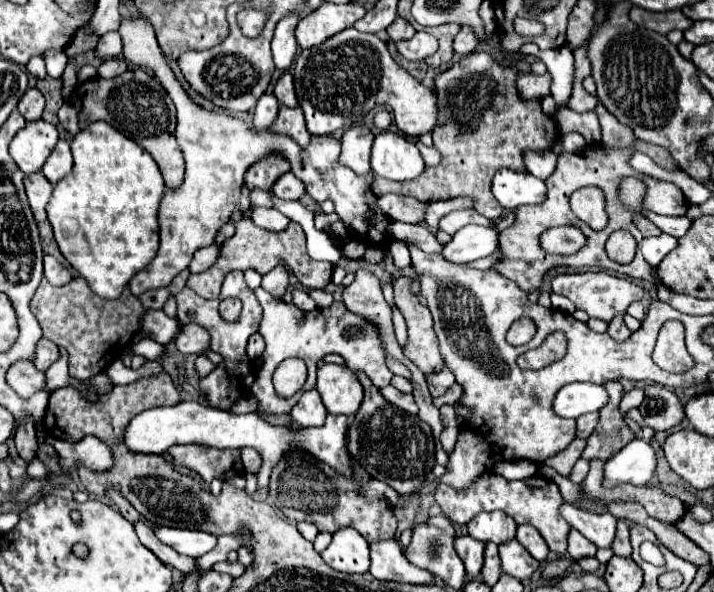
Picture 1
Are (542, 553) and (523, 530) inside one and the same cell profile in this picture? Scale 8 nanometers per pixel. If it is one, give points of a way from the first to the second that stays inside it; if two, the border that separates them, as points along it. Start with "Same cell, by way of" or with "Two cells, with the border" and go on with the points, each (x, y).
Same cell, by way of (522, 536)

